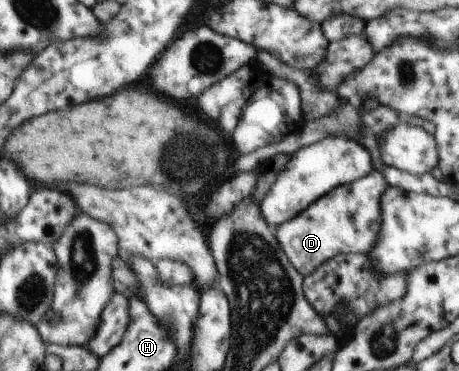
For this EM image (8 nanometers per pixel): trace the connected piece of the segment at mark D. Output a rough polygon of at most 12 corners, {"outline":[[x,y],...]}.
{"outline":[[382,172],[335,188],[276,240],[305,277],[379,239]]}

